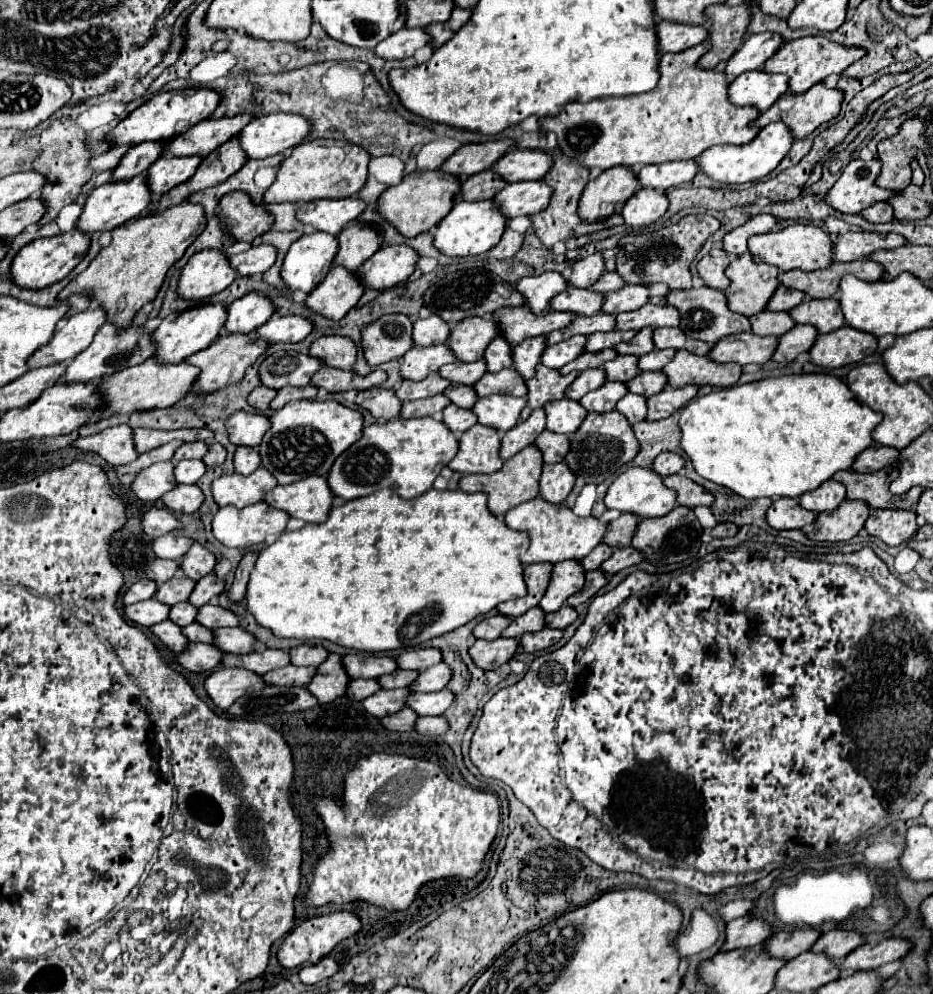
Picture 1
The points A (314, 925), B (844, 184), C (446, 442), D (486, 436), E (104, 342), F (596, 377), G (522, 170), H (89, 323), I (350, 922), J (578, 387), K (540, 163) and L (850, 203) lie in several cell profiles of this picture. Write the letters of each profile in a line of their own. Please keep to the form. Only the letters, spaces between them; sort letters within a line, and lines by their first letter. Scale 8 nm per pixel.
A I
B L
C
D
E
F J
G K
H

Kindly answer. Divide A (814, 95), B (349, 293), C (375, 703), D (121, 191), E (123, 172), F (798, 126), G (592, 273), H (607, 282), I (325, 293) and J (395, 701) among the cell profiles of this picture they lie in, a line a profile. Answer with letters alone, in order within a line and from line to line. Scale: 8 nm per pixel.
A F
B I
C J
D
E
G
H

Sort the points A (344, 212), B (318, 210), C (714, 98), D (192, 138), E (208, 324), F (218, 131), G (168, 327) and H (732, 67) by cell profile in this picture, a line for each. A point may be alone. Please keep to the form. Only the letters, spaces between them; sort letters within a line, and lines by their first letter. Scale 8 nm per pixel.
A B
C
D F
E G
H

